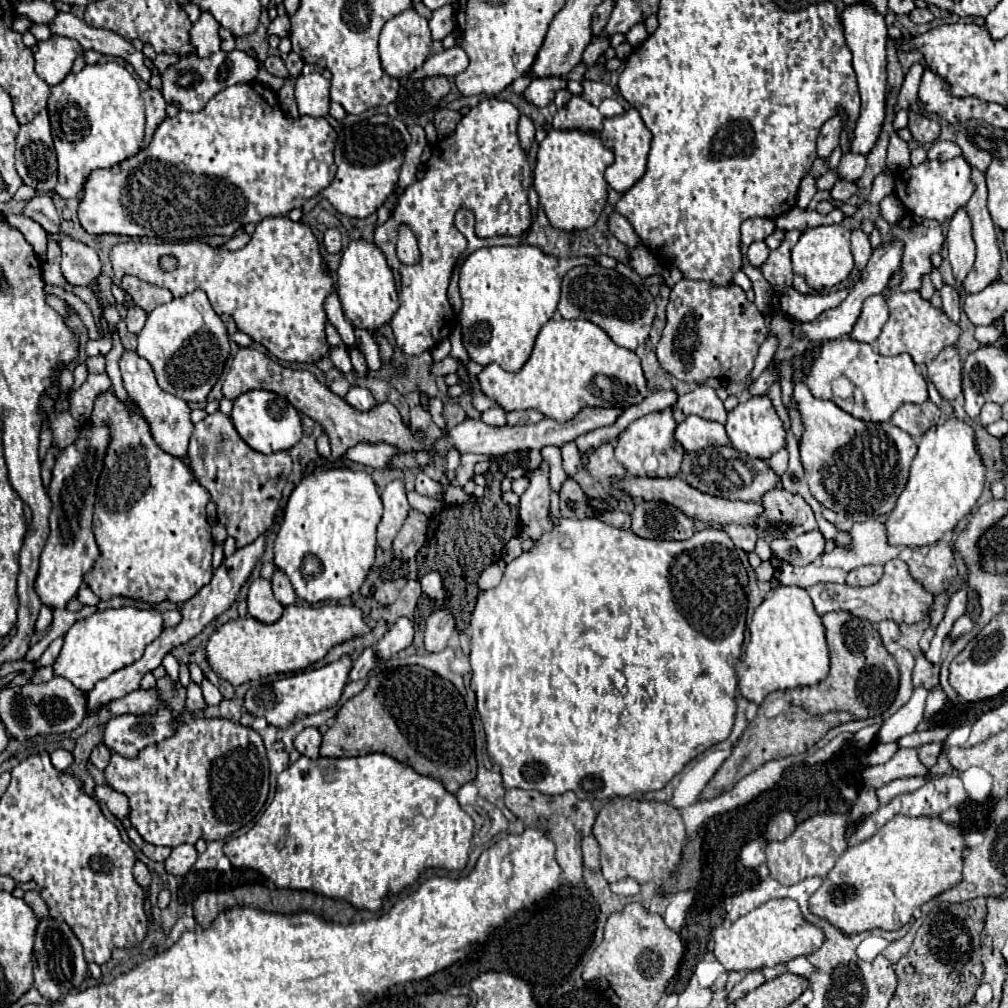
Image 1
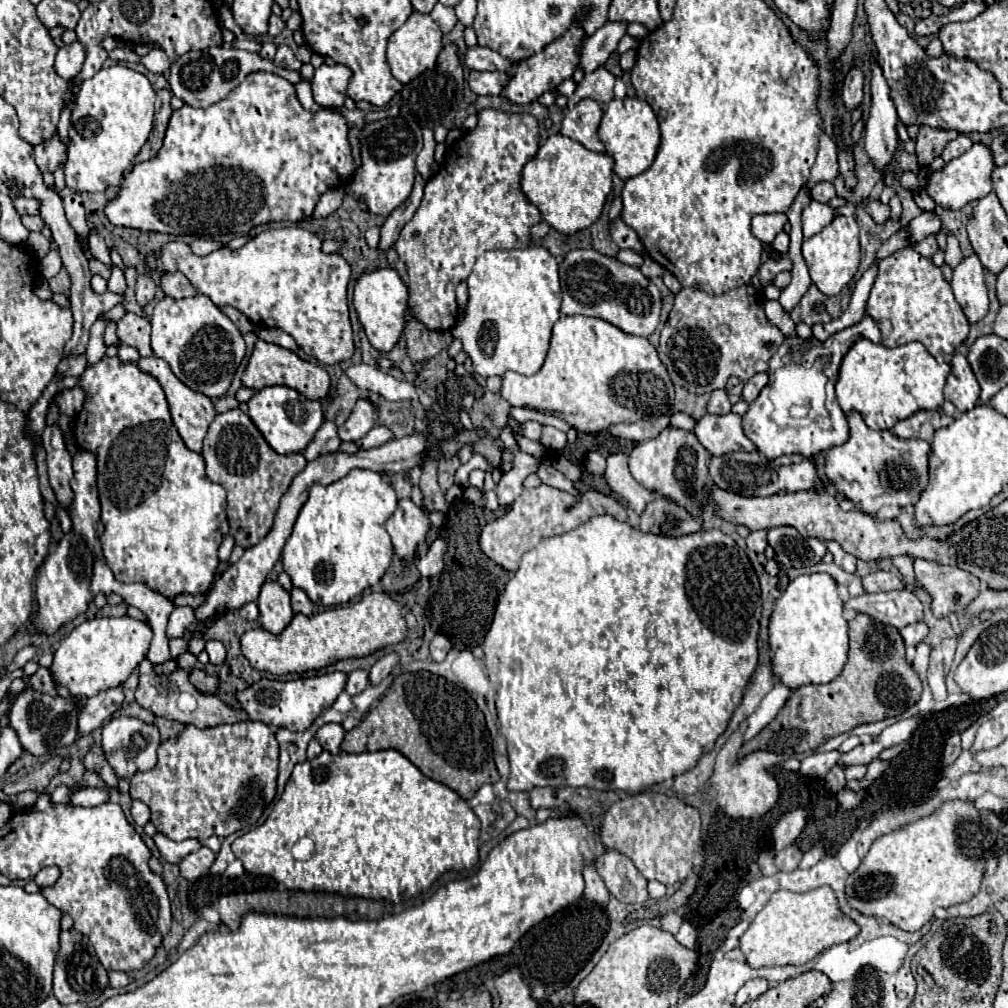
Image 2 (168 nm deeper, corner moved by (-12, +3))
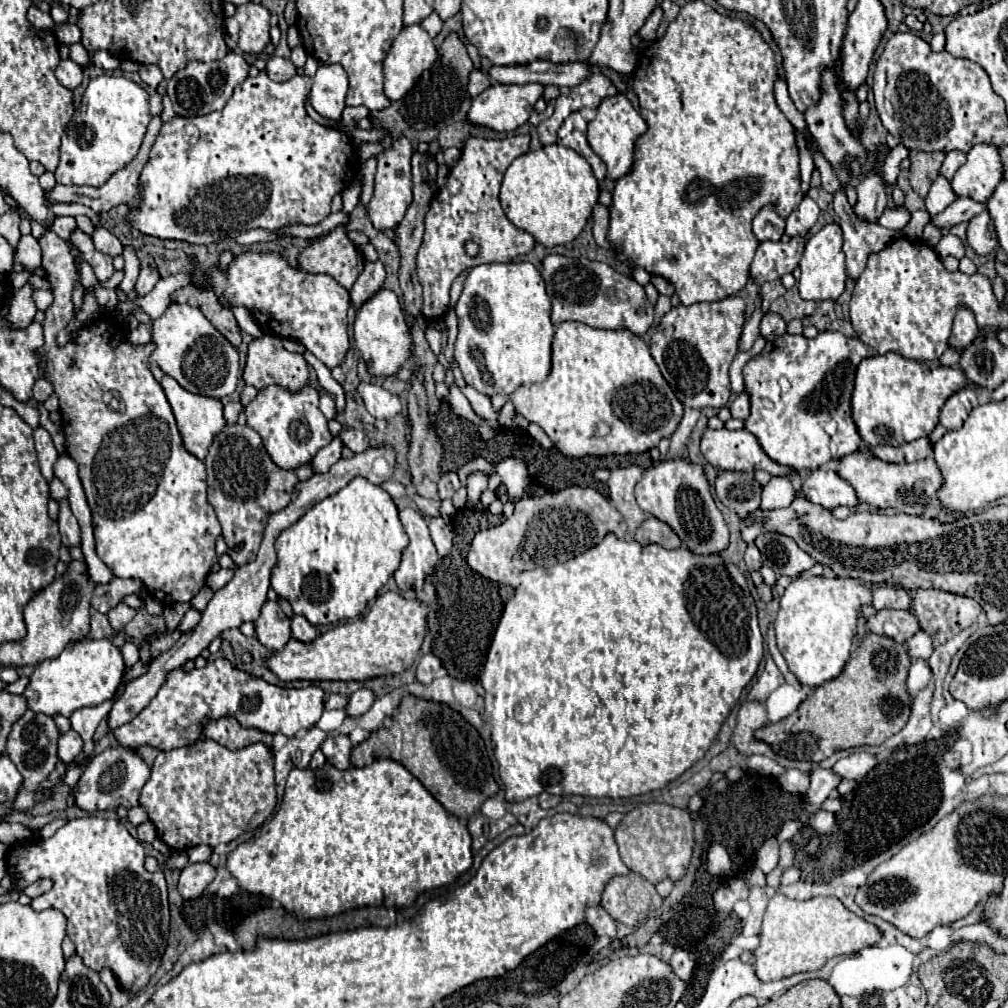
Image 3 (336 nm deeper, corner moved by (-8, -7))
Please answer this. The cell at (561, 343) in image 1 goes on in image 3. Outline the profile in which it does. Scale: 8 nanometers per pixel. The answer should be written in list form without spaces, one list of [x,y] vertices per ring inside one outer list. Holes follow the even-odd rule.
[[[564,321],[556,327],[552,341],[552,371],[548,379],[518,387],[510,399],[516,413],[524,415],[530,423],[538,423],[552,439],[556,451],[560,451],[564,457],[650,451],[660,443],[660,439],[670,437],[676,431],[682,417],[682,405],[662,377],[656,361],[650,355],[650,347],[642,341],[642,337],[628,329],[596,329],[576,321]],[[598,423],[606,423],[610,427],[606,437],[596,435]]]

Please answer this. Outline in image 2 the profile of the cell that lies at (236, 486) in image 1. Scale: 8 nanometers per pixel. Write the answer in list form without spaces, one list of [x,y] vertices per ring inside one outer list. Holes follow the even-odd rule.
[[[238,407],[214,417],[204,439],[202,457],[206,461],[208,479],[220,483],[228,493],[230,535],[244,549],[256,545],[270,531],[282,495],[290,487],[294,475],[306,467],[302,453],[278,455],[264,441],[252,419]]]

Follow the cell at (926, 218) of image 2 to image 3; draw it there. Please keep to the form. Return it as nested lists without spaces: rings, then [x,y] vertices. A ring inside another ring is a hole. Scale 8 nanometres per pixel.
[[[956,197],[942,213],[934,215],[932,219],[936,221],[936,225],[940,229],[944,227],[952,227],[956,223],[964,223],[964,221],[970,221],[972,217],[976,217],[978,213],[982,213],[986,209],[986,203],[978,203],[978,201],[972,201],[970,197]]]

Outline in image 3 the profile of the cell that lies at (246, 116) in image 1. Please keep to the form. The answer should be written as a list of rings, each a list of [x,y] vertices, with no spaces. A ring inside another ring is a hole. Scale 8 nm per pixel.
[[[264,71],[258,73],[256,77],[248,77],[244,83],[240,83],[234,89],[234,95],[228,99],[226,107],[222,111],[214,111],[202,117],[174,117],[170,123],[164,123],[158,139],[150,151],[150,161],[142,171],[140,183],[142,183],[142,195],[140,195],[140,205],[136,209],[132,209],[130,213],[130,223],[142,231],[144,235],[152,235],[152,237],[160,237],[160,239],[180,239],[180,241],[188,241],[188,243],[214,243],[224,239],[232,239],[236,235],[240,235],[242,231],[248,229],[278,229],[284,225],[294,225],[294,223],[304,223],[304,225],[316,225],[322,219],[326,219],[330,215],[330,201],[336,193],[342,193],[344,187],[356,177],[356,153],[352,149],[350,137],[332,129],[332,127],[322,127],[316,121],[312,121],[304,109],[304,103],[310,95],[310,87],[312,87],[312,77],[308,75],[296,75],[290,81],[284,83],[276,83],[272,81]]]

